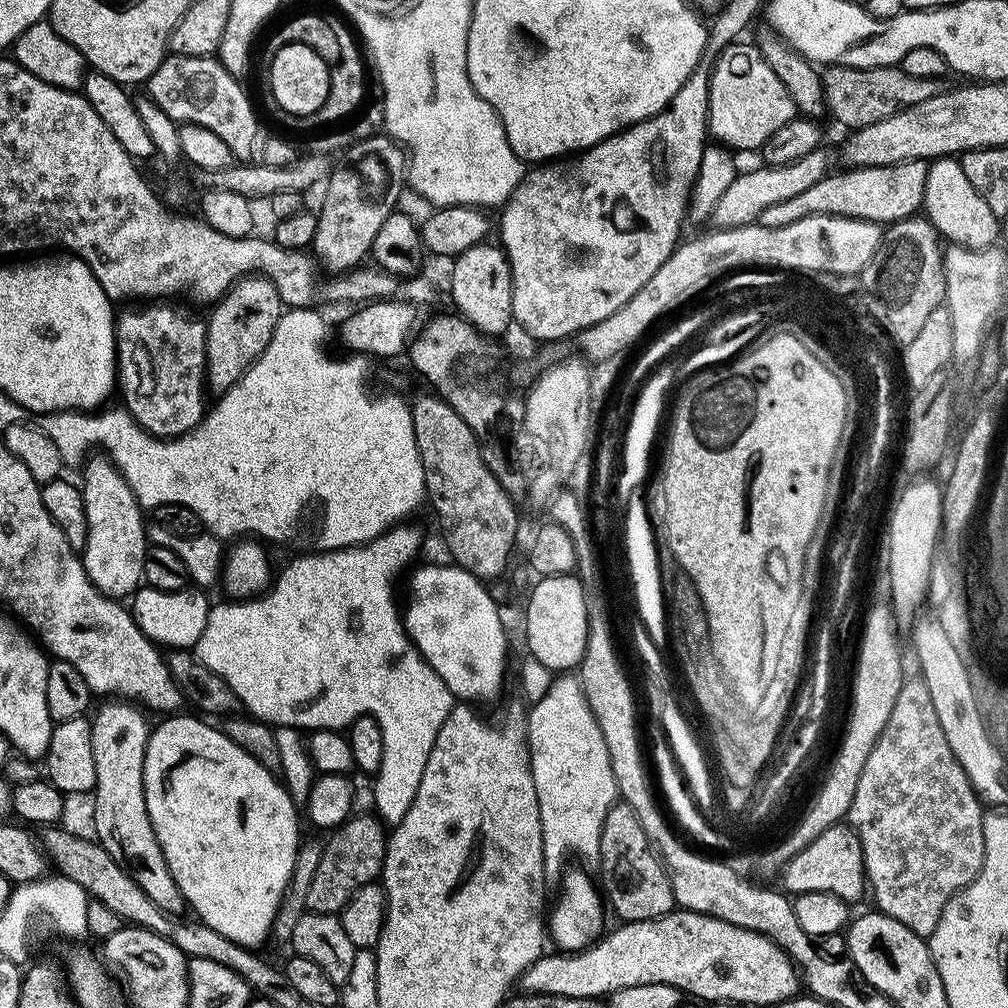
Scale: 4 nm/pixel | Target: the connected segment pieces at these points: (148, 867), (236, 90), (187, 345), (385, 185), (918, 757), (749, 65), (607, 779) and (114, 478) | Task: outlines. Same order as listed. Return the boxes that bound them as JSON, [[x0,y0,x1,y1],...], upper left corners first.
[[91,698,186,914],[146,54,260,162],[115,302,208,438],[310,134,409,274],[846,676,986,937],[708,43,797,153],[526,674,618,877],[82,455,146,598]]

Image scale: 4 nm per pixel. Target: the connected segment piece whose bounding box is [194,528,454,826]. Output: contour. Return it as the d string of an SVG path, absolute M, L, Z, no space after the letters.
M408 528L405 532L388 532L365 548L348 548L345 552L328 552L325 556L296 556L279 569L280 577L276 585L275 580L271 585L272 592L228 602L232 604L213 603L208 610L206 630L202 630L202 638L194 649L199 663L221 676L237 701L269 726L344 730L359 716L372 716L378 726L382 726L382 766L372 792L362 786L356 788L352 811L368 814L376 804L375 815L388 826L396 825L406 810L410 810L434 738L438 738L442 722L446 722L454 707L452 691L434 674L404 631L398 604L396 608L392 597L392 579L403 570L404 564L415 558L419 548L419 534Z

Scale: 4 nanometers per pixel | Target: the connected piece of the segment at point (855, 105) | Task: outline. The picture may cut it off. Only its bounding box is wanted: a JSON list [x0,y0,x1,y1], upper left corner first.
[820,64,942,130]

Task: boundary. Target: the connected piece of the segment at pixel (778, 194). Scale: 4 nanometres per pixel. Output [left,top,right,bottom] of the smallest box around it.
[710,148,829,229]

